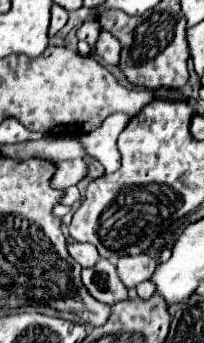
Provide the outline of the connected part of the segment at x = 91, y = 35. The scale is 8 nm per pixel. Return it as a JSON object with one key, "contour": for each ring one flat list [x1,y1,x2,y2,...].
{"contour":[[89,19,89,21,85,21,85,23,79,27,77,37,79,37,79,39,85,39,85,41,89,41,89,43,93,43,93,51,95,51,95,43,97,43,99,31,101,31,99,21,97,21,97,19]]}

